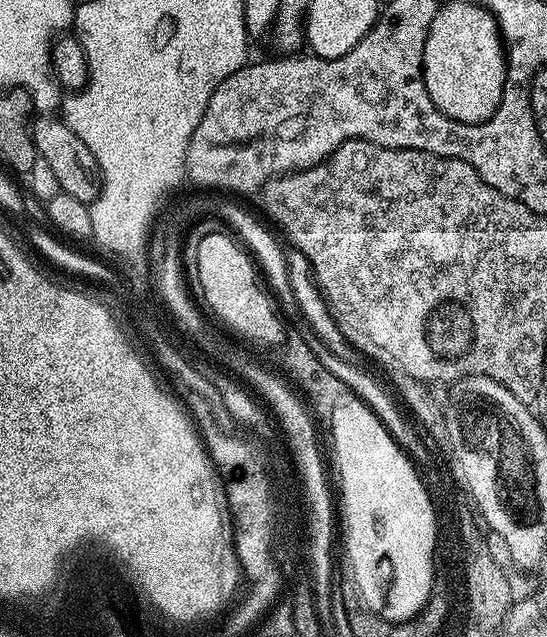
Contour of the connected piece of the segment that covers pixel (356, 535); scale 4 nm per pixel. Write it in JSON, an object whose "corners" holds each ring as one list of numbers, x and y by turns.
{"corners":[[362,408,354,413,354,420,356,420,356,440,347,440,347,438,341,438,331,441,330,448,332,448,332,456,336,459,336,472,340,475,340,502,338,498,338,504,344,507,344,522,342,522,342,528,346,532,346,554,351,558,352,565,354,565,354,582,360,583,360,589,362,589,362,598,368,599,368,605,372,608,380,608,380,612,384,612,384,616,392,616,392,620,400,620,400,616,412,616,416,613,416,608,420,608,420,604,424,604,424,596,428,596,428,556,433,556,437,552,438,547,438,531,437,531,437,519,438,516,435,512,428,512,428,500,424,500,424,492,420,492,420,484,416,484,416,479,420,477,421,473,418,471,417,465,409,459,409,455,400,447,397,443,397,439,392,437,391,434,384,428,383,422,381,422,375,414,372,413,369,408]]}

